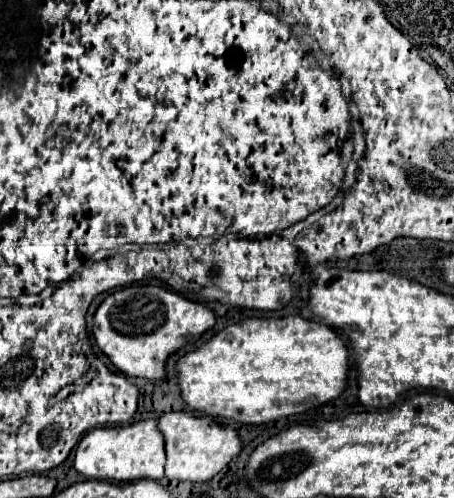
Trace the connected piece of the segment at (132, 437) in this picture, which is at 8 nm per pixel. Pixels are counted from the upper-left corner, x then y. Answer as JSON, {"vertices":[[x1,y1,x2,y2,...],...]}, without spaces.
{"vertices":[[141,420,129,426,95,428,83,436,75,450,75,468,79,474,97,480,133,482,141,478,163,478,165,440,157,428,157,420]]}

